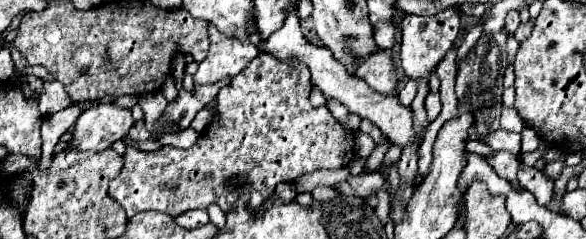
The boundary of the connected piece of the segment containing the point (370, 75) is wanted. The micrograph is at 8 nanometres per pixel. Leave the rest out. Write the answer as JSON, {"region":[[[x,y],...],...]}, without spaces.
{"region":[[[378,49],[370,57],[354,57],[356,75],[362,77],[374,91],[386,95],[398,95],[400,83],[396,77],[396,67],[392,61],[392,51]]]}

